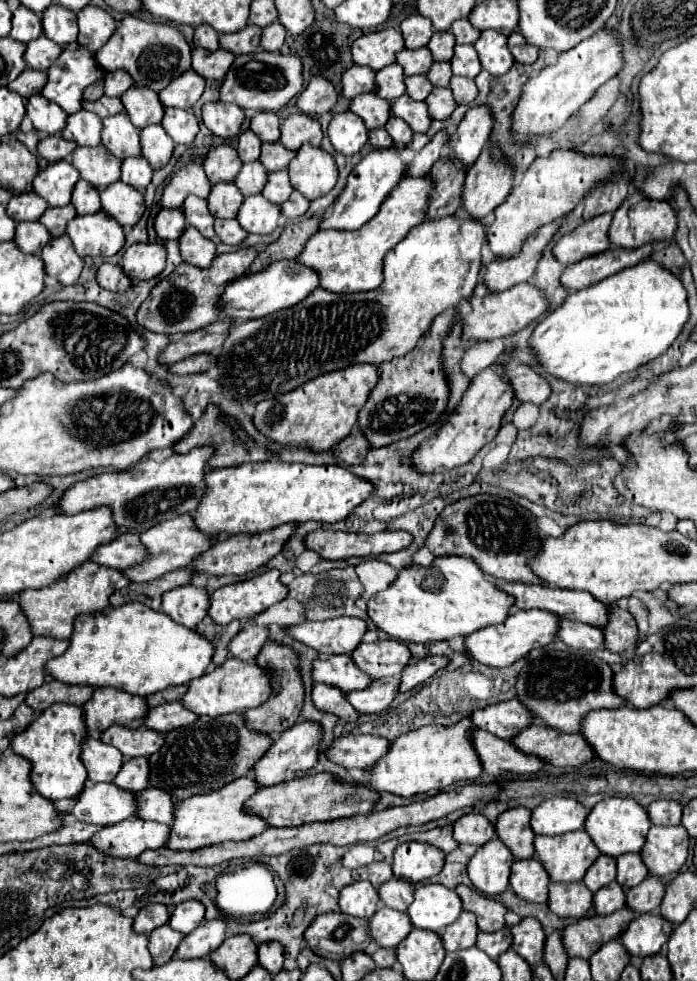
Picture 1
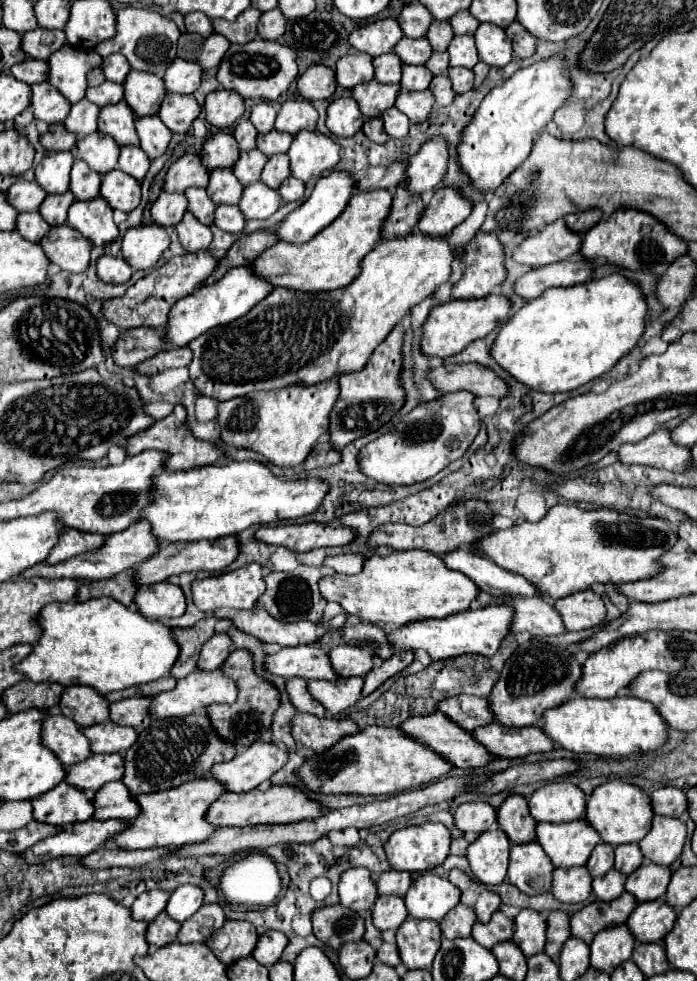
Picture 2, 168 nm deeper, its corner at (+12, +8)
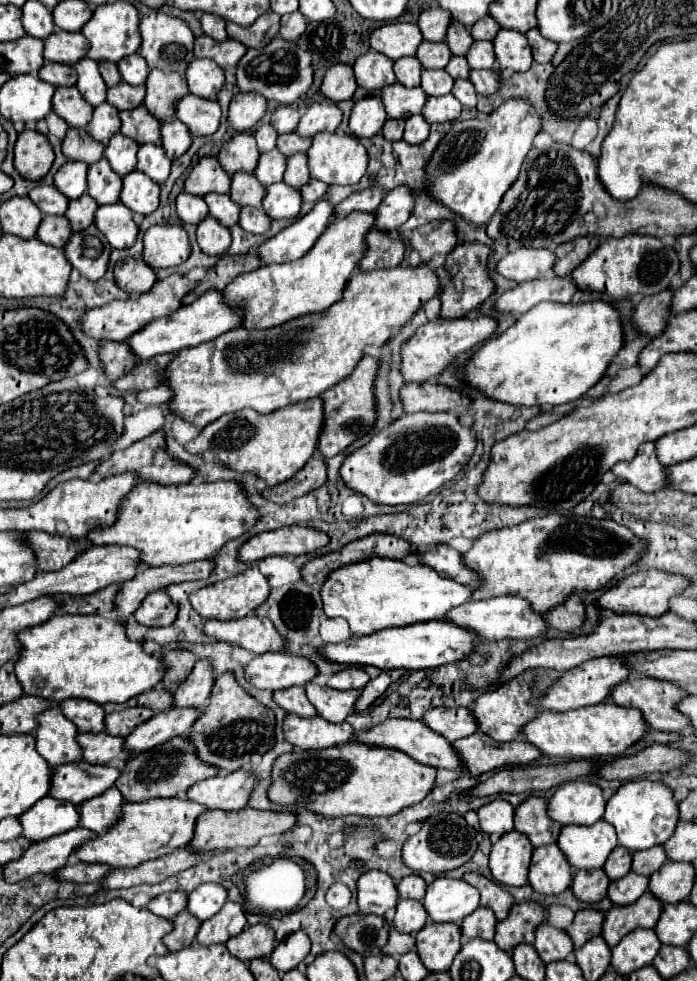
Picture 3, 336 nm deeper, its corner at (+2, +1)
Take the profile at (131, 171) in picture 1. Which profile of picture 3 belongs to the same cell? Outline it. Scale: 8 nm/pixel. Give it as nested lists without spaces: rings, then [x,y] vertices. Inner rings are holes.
[[[156,144],[140,146],[136,168],[148,174],[150,178],[154,178],[154,182],[164,184],[164,180],[170,176],[170,166],[172,166],[172,160],[166,156],[162,146],[156,146]]]

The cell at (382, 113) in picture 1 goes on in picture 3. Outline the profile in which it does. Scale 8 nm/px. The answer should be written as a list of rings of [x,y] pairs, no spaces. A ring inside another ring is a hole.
[[[392,84],[382,88],[380,94],[386,112],[390,118],[408,118],[412,114],[420,114],[424,104],[426,104],[426,92],[418,86],[418,88],[406,88],[402,84]]]

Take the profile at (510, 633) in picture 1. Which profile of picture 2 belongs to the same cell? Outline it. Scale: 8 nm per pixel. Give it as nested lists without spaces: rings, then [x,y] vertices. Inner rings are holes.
[[[486,605],[482,609],[468,609],[464,613],[452,615],[448,619],[426,619],[420,623],[408,623],[402,629],[396,629],[390,633],[390,643],[398,649],[424,649],[434,661],[440,659],[452,659],[466,653],[478,653],[484,657],[492,657],[502,641],[506,639],[514,619],[514,609],[504,605]]]

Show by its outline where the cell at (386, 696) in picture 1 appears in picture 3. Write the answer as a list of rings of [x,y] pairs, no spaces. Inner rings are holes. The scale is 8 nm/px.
[[[308,682],[306,696],[324,720],[338,724],[338,722],[344,722],[344,718],[354,710],[358,690],[334,690],[330,686]]]

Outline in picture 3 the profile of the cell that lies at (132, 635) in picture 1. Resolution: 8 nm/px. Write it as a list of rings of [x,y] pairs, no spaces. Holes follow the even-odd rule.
[[[54,614],[46,622],[22,630],[18,642],[22,650],[14,666],[16,680],[28,696],[56,704],[68,698],[82,698],[96,704],[122,704],[128,698],[152,690],[162,680],[162,662],[144,654],[142,642],[128,640],[126,626],[118,620]]]

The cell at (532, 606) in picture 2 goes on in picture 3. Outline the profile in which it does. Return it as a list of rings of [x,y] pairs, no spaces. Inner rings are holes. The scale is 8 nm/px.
[[[498,596],[498,598],[488,598],[480,602],[466,602],[462,606],[456,606],[446,612],[442,618],[450,624],[456,624],[468,632],[474,632],[480,640],[502,640],[502,638],[534,638],[540,632],[546,632],[548,626],[540,618],[540,614],[534,614],[526,602],[518,596]]]

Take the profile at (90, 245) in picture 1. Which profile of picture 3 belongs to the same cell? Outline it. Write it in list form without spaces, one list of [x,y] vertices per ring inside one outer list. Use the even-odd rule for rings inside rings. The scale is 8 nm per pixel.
[[[122,202],[98,206],[94,222],[112,248],[130,248],[136,242],[138,226],[134,222],[134,212],[128,210]]]

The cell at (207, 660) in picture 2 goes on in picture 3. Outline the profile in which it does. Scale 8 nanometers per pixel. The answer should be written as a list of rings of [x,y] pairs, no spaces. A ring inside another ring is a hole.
[[[196,662],[190,676],[174,692],[174,708],[194,708],[200,714],[208,702],[212,686],[214,676],[206,670],[206,662]]]

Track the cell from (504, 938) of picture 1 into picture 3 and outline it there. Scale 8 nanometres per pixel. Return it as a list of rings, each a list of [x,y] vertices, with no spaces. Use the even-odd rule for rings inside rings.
[[[524,900],[520,904],[514,904],[510,908],[510,914],[506,920],[496,924],[496,936],[494,942],[510,952],[514,946],[526,942],[534,942],[534,932],[540,924],[546,922],[546,908],[534,900]]]

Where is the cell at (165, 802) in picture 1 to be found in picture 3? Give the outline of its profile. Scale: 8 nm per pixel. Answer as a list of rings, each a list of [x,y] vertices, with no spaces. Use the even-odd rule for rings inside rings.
[[[114,788],[106,790],[96,798],[82,802],[78,806],[78,814],[80,814],[78,826],[100,834],[102,830],[106,830],[106,826],[110,826],[110,822],[114,822],[114,818],[118,818],[118,810],[122,808],[122,802],[124,802],[122,796]]]

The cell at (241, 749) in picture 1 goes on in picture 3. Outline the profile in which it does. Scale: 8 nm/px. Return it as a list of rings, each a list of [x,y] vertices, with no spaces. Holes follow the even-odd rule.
[[[178,736],[162,746],[156,746],[154,750],[148,750],[146,754],[140,754],[138,758],[130,760],[126,768],[122,770],[120,778],[116,780],[116,788],[120,790],[122,798],[126,802],[146,802],[150,798],[182,798],[182,794],[196,782],[216,776],[218,770],[214,766],[206,766],[198,762],[198,756],[194,754],[194,746],[190,746],[186,736]]]

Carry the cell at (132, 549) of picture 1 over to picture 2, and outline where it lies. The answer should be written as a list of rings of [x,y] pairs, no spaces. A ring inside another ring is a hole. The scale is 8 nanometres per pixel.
[[[66,529],[64,535],[60,535],[60,543],[52,549],[52,553],[48,555],[46,561],[50,565],[62,563],[76,555],[96,551],[98,547],[104,545],[104,541],[106,541],[106,535],[102,535],[102,533],[86,533],[86,531],[78,531],[78,529]]]

